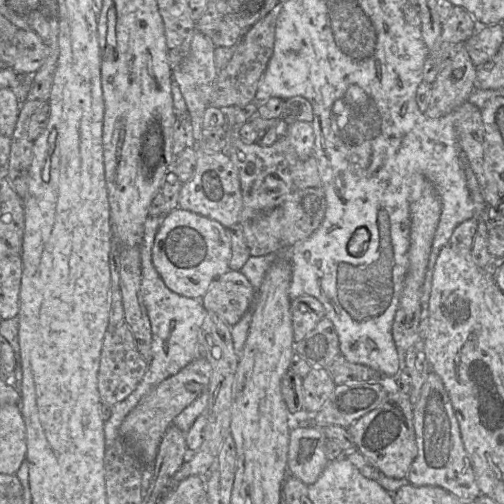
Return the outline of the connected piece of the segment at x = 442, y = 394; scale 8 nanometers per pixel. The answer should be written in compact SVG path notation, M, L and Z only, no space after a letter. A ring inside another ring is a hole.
M432 371L425 381L418 401L413 405L414 430L418 453L406 476L414 486L441 487L462 499L476 499L481 494L470 458L464 448L458 420L442 379Z

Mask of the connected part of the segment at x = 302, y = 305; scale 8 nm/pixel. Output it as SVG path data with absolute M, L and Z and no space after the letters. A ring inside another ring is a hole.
M310 295L293 299L290 310L295 342L301 341L326 316L323 304Z

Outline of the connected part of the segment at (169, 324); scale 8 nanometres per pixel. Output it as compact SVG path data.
M149 215L145 221L142 242L139 245L142 268L141 295L151 324L152 358L148 362L147 371L136 389L123 401L112 405L111 416L104 423L104 436L107 446L119 439L120 428L125 417L147 394L163 380L180 372L190 362L198 358L200 354L201 326L207 310L200 299L185 297L171 291L152 263L152 246L164 216Z

